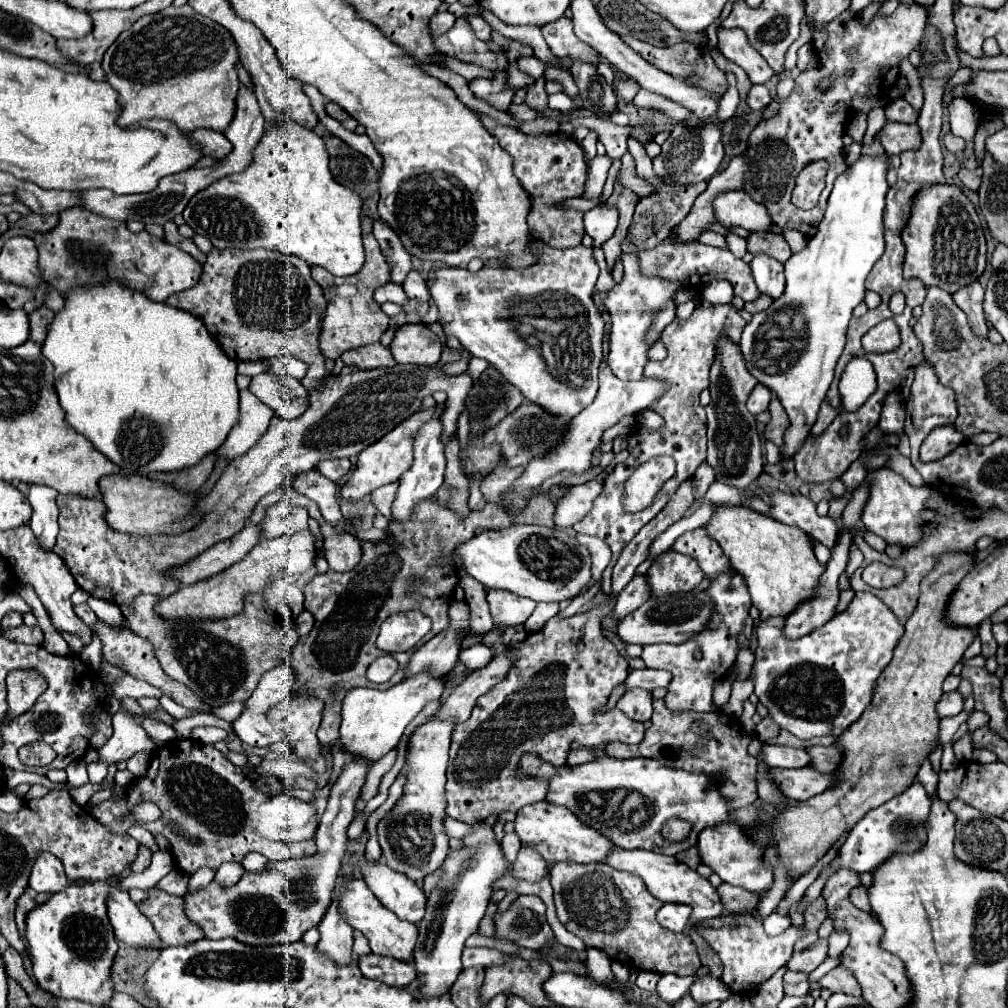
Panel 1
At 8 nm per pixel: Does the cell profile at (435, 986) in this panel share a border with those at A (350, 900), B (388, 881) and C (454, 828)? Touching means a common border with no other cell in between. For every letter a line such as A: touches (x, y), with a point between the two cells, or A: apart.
A: touches (415, 943)
B: touches (424, 912)
C: touches (467, 833)

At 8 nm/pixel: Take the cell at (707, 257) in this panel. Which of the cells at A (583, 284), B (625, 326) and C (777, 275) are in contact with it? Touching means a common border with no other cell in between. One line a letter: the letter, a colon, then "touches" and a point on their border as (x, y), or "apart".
A: apart
B: touches (655, 276)
C: touches (755, 283)

